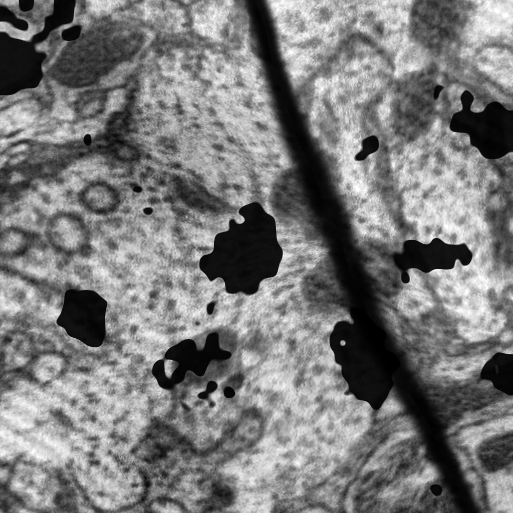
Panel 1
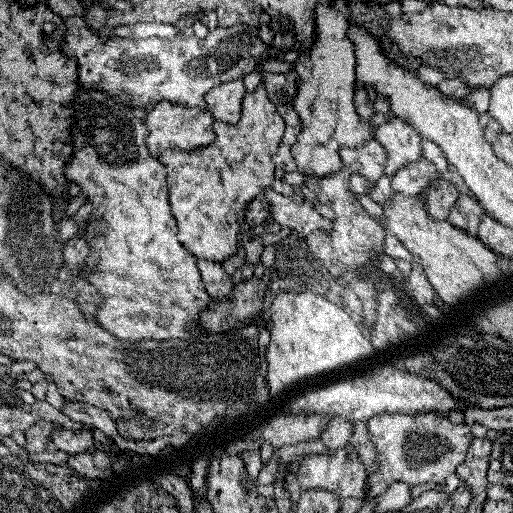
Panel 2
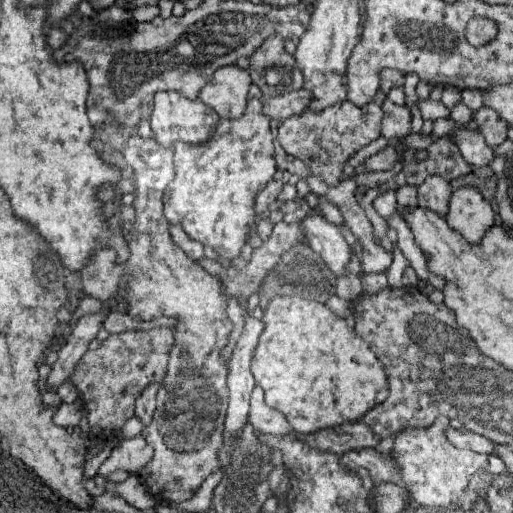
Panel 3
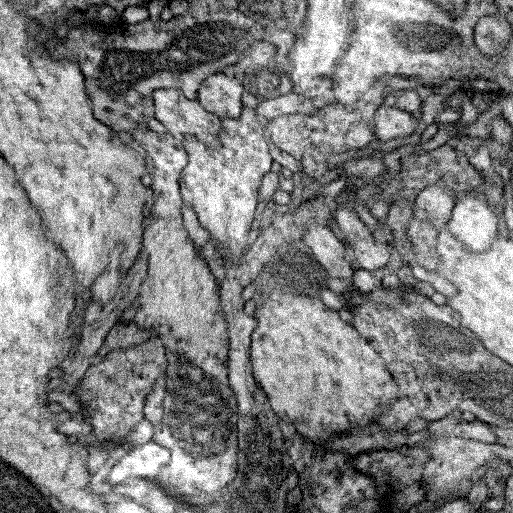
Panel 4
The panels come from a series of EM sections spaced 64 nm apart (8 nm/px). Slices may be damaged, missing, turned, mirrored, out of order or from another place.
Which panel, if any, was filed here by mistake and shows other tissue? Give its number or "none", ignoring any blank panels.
1

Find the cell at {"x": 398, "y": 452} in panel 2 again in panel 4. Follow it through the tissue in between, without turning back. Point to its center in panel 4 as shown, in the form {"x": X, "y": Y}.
{"x": 455, "y": 460}

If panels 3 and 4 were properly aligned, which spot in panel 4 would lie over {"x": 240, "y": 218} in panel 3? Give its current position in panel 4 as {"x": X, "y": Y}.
{"x": 244, "y": 206}

